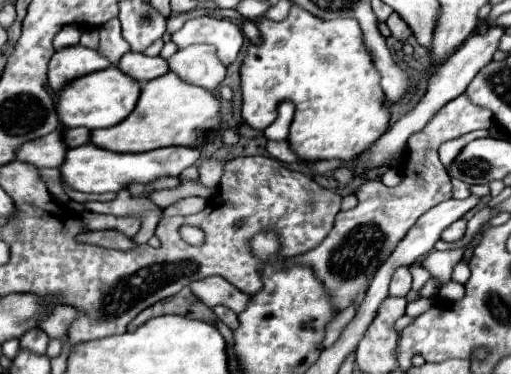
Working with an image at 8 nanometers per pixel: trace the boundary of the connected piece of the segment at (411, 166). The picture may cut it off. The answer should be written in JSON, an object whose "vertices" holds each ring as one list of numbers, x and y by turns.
{"vertices":[[465,93,449,101,423,131,407,141,407,165,403,169,403,181,397,187,385,187,381,181,363,181,357,191,357,207,351,211,341,211,335,217,331,233,315,249,289,259,287,267,311,267,331,297,335,311,343,311,349,305,359,305,365,299,365,291,377,267,381,267,381,263,395,251,397,243,407,235,413,223,431,207,453,197,451,179,439,161,439,145,475,129,491,129,493,125,493,113,485,107,473,105]]}

